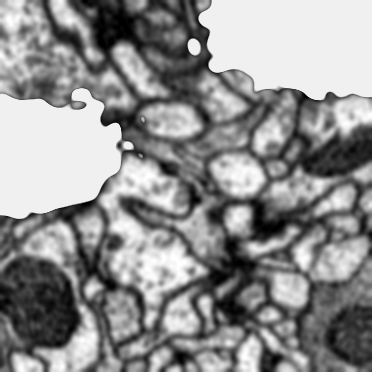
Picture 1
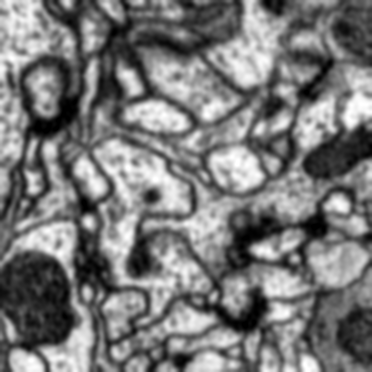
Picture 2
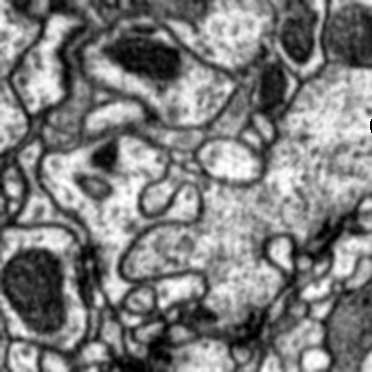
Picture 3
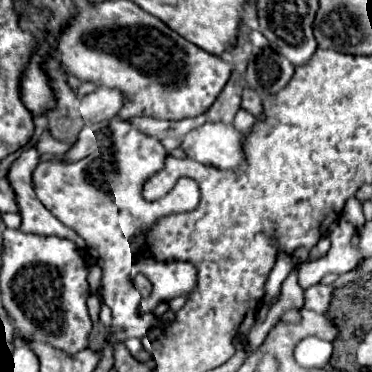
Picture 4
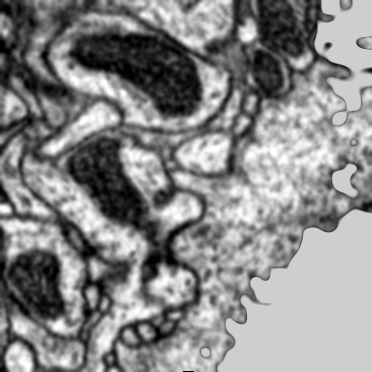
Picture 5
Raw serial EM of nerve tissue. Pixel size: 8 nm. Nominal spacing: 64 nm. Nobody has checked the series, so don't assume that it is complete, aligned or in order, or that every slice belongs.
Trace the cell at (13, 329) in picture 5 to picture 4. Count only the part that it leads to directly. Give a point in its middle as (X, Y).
(61, 371)

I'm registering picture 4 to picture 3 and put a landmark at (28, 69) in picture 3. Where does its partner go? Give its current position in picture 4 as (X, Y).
(32, 80)

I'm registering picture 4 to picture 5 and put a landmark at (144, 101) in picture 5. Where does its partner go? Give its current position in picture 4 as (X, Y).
(140, 90)

